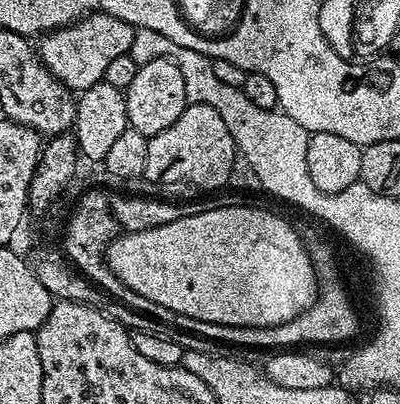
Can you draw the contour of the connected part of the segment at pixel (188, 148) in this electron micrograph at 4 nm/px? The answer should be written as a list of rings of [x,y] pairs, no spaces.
[[[200,102],[188,104],[165,132],[157,132],[147,143],[149,160],[145,160],[143,178],[163,186],[179,186],[184,182],[206,192],[218,191],[226,187],[223,185],[230,180],[237,159],[235,141],[229,128],[225,128],[225,120],[221,120],[221,112]]]

